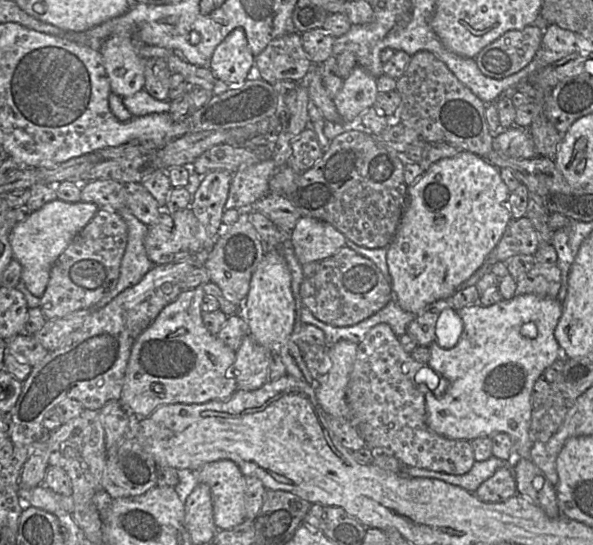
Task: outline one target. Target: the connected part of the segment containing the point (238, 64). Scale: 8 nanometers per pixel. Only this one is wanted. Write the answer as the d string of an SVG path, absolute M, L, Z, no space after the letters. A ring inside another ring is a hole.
M236 28L216 47L209 69L228 88L239 88L255 63L242 28Z

